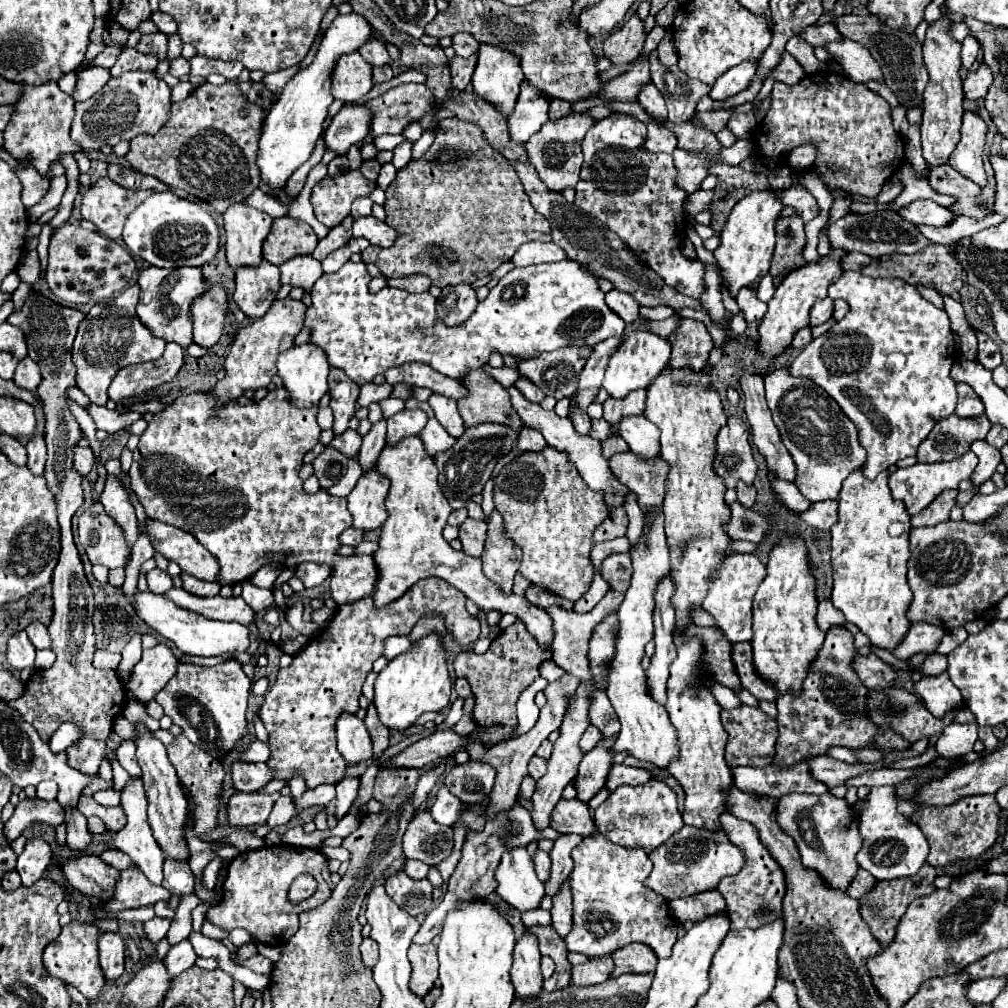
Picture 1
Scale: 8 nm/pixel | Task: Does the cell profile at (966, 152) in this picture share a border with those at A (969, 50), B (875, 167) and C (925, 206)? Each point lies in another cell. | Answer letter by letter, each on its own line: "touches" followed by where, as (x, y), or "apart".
A: apart
B: apart
C: apart

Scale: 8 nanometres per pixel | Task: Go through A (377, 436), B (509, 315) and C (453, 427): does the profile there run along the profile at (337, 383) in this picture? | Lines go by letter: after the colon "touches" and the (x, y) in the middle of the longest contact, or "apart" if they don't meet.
A: apart
B: touches (347, 375)
C: apart

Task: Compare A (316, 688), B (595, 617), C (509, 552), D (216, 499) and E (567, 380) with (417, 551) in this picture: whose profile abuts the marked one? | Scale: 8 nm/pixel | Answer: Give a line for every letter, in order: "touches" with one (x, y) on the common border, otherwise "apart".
A: touches (414, 585)
B: touches (549, 615)
C: touches (491, 580)
D: touches (376, 573)
E: apart

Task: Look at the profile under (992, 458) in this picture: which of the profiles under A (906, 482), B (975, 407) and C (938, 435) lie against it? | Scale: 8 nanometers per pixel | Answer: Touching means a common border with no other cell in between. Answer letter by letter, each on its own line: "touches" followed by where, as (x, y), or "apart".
A: touches (977, 463)
B: apart
C: touches (974, 441)

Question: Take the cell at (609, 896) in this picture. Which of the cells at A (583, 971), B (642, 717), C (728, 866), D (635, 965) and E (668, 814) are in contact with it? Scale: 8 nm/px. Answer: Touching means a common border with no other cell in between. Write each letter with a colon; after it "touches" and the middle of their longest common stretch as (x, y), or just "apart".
A: touches (600, 956)
B: apart
C: touches (647, 878)
D: touches (641, 943)
E: touches (622, 845)

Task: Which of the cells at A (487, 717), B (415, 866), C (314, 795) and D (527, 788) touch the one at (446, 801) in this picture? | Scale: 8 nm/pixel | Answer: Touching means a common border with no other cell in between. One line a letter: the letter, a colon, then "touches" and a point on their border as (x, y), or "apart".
A: apart
B: apart
C: apart
D: apart

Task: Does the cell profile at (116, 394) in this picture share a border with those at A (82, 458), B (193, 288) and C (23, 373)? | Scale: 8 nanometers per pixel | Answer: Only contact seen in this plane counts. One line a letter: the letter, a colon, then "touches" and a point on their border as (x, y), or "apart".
A: apart
B: touches (177, 343)
C: apart

